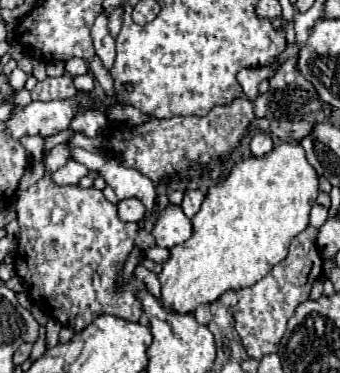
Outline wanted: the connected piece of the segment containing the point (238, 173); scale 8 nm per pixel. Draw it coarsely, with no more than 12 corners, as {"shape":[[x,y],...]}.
{"shape":[[300,144],[238,162],[170,250],[162,306],[252,286],[308,226]]}

